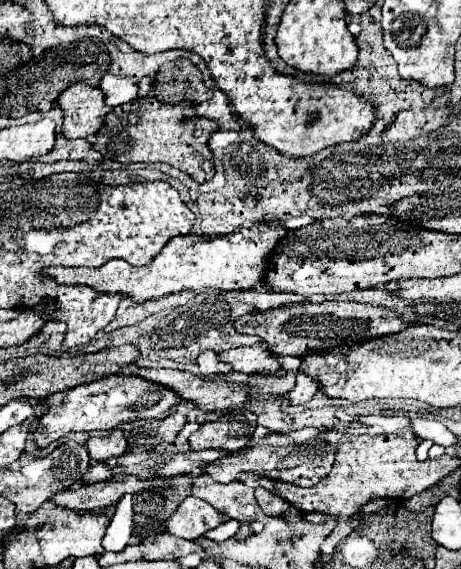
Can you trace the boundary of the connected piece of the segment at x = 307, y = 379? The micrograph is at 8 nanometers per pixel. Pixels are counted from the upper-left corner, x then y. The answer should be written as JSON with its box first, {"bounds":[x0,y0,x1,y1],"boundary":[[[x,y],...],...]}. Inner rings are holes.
{"bounds":[285,372,319,404],"boundary":[[[299,372],[299,374],[297,374],[297,384],[295,384],[295,388],[293,388],[291,392],[287,392],[285,398],[287,398],[291,404],[305,404],[305,402],[309,402],[309,400],[315,396],[317,390],[319,390],[317,382],[315,382],[309,374]]]}

